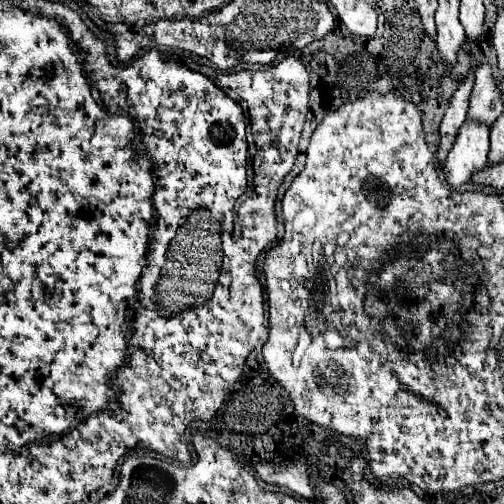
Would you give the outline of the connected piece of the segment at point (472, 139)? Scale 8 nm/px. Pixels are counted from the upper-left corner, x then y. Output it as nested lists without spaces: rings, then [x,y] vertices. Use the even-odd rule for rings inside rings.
[[[467,120],[449,150],[443,172],[447,182],[457,188],[465,184],[473,172],[483,170],[487,166],[489,152],[489,126],[477,120]]]

